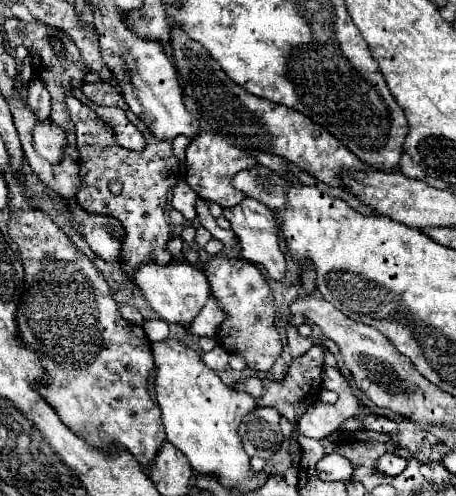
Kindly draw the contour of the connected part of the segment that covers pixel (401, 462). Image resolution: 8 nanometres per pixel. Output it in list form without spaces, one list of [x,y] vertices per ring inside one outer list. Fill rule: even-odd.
[[[383,454],[377,462],[377,472],[385,476],[397,476],[407,466],[407,460],[397,454]]]

